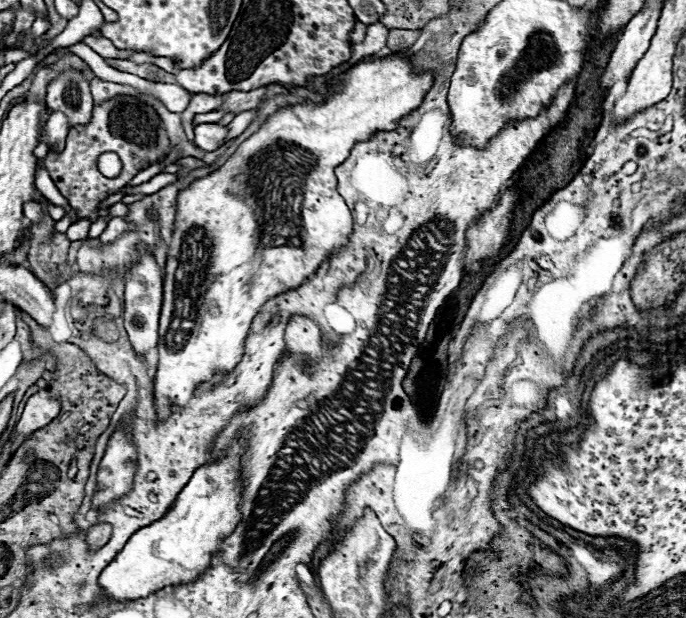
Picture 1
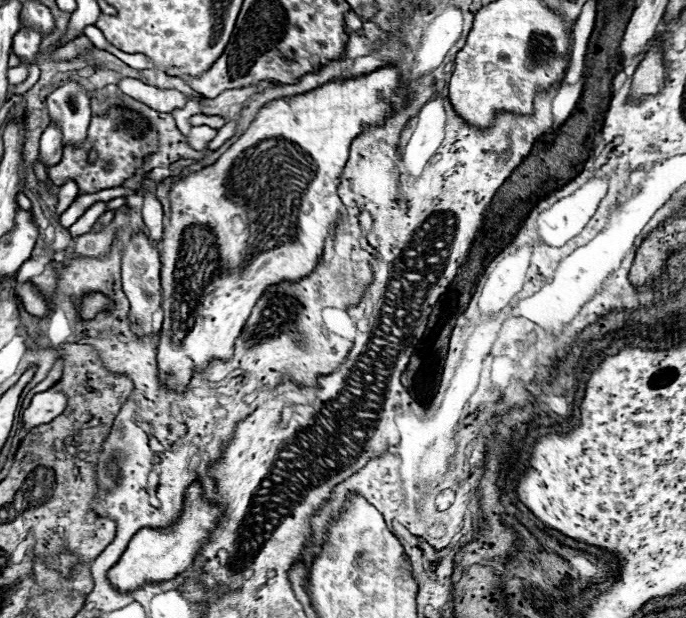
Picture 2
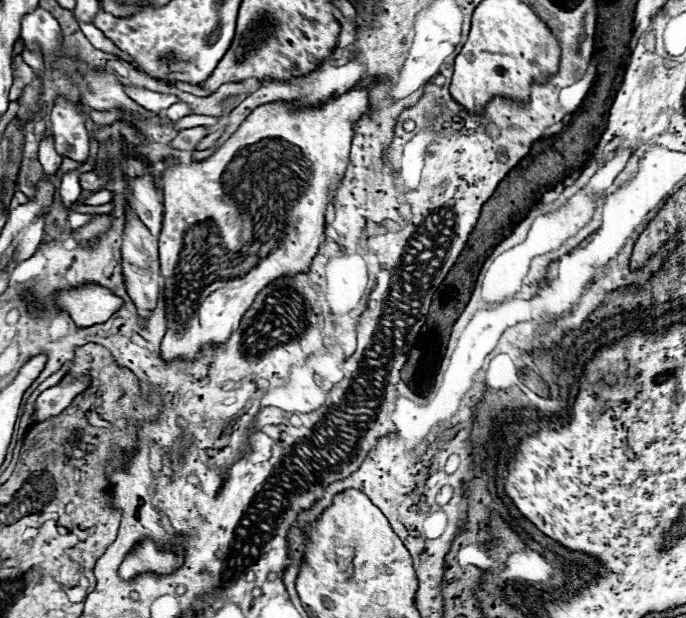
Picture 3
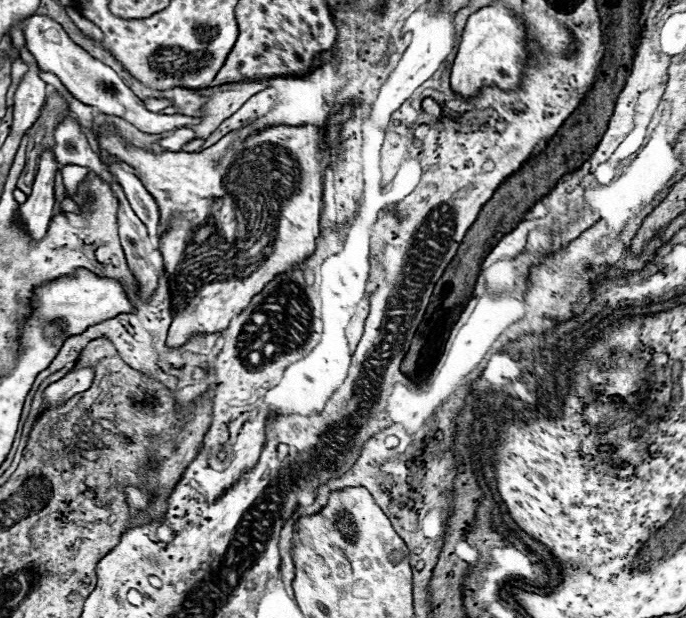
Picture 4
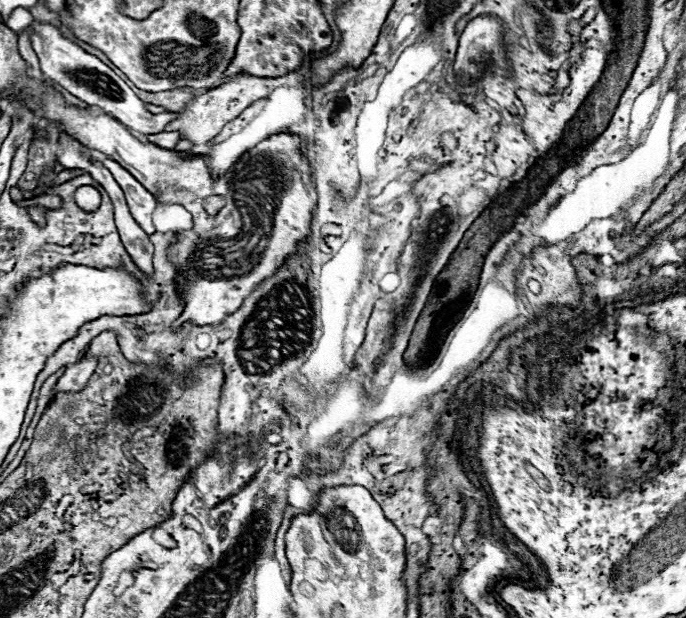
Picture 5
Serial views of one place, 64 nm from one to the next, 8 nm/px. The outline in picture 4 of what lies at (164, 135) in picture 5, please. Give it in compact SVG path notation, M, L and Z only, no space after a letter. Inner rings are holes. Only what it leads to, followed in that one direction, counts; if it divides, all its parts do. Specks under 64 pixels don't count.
M180 128L180 130L174 130L172 134L168 134L168 136L160 138L160 140L158 140L158 144L160 144L164 150L180 152L180 150L182 150L182 146L184 146L186 142L194 140L194 138L196 138L196 136L194 136L194 130L190 130L190 128Z

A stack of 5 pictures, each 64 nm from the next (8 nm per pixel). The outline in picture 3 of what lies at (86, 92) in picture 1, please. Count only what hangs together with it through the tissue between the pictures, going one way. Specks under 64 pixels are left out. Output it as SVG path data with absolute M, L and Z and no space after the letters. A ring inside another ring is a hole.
M58 98L52 108L52 134L56 150L62 158L76 162L88 162L90 158L90 140L88 130L84 128L86 114L76 110L78 102L68 98Z

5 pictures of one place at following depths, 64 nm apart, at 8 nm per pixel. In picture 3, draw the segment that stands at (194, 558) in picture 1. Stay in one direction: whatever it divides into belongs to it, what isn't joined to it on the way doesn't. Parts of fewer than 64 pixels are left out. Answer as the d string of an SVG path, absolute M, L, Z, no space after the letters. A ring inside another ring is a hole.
M146 540L146 542L140 542L140 546L122 562L120 576L128 580L130 576L136 576L138 572L166 574L166 572L172 572L180 564L182 564L180 554L158 550L152 540Z

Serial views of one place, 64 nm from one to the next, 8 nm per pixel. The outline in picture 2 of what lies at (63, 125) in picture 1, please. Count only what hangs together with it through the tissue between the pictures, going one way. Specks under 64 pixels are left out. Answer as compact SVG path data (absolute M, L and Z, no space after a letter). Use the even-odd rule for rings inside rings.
M50 124L44 130L42 138L40 138L40 156L42 156L42 164L46 168L56 166L60 162L60 158L62 158L62 144L60 144L60 140L62 140L62 134L58 132L58 128L54 124Z

